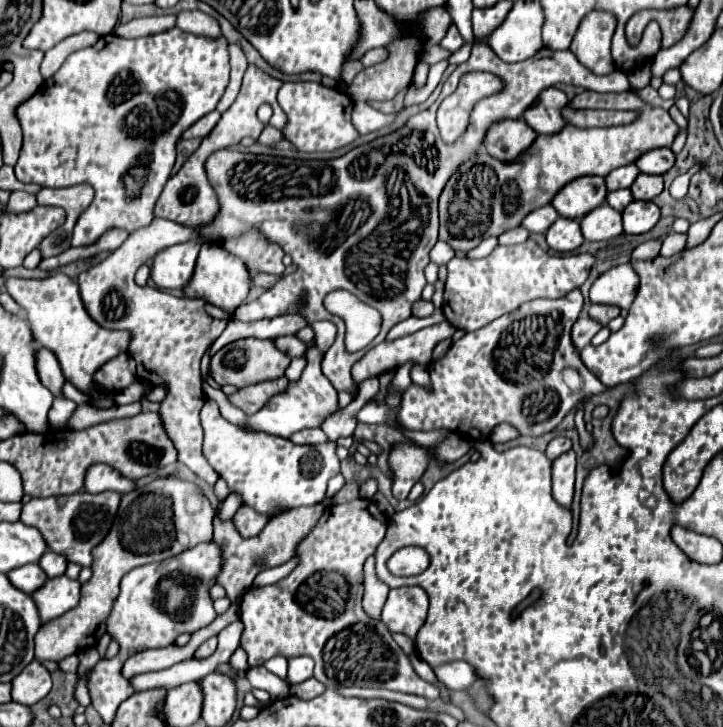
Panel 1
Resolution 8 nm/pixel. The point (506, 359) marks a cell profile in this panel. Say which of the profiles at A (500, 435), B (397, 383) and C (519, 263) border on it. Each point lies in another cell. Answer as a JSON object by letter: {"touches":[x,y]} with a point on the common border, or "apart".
{"A":{"touches":[503,423]},"B":{"touches":[407,388]},"C":{"touches":[519,306]}}

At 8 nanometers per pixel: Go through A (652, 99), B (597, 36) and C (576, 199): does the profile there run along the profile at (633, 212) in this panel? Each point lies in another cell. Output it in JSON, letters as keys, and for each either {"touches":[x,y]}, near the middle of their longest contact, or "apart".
{"A":"apart","B":"apart","C":"apart"}

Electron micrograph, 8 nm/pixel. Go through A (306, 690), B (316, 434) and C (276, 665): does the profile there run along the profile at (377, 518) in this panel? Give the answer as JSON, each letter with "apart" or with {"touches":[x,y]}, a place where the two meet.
{"A":{"touches":[319,681]},"B":"apart","C":{"touches":[276,656]}}

